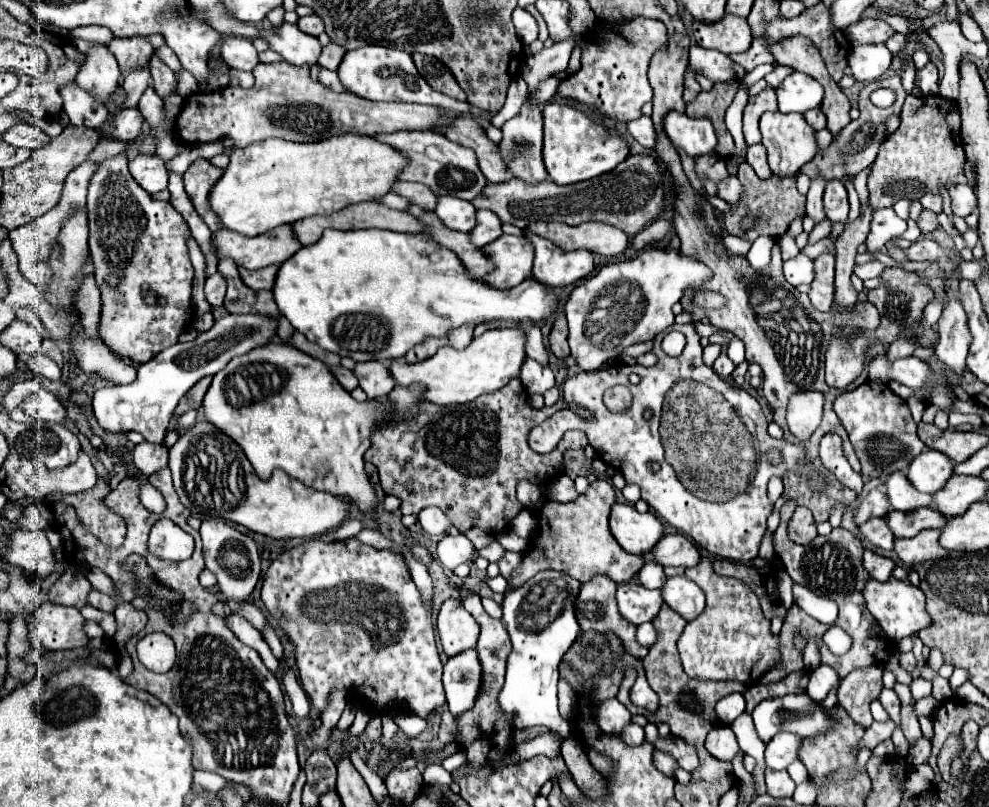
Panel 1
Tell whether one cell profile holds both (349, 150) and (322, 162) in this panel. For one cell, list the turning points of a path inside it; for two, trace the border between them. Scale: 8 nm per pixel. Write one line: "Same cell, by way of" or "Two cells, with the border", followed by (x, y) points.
Same cell, by way of (336, 157)

